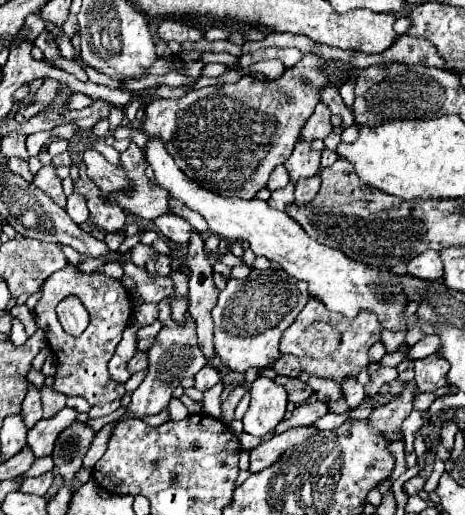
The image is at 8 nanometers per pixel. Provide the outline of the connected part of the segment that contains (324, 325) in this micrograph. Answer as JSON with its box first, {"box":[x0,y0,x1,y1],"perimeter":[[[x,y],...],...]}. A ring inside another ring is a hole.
{"box":[280,297,380,385],"perimeter":[[[310,297],[298,319],[284,331],[280,351],[296,355],[300,359],[302,371],[308,371],[314,377],[332,379],[342,385],[348,375],[356,379],[362,369],[368,369],[368,349],[380,341],[380,331],[380,323],[372,311],[360,311],[354,319],[346,319],[344,315],[326,309],[320,299]]]}

